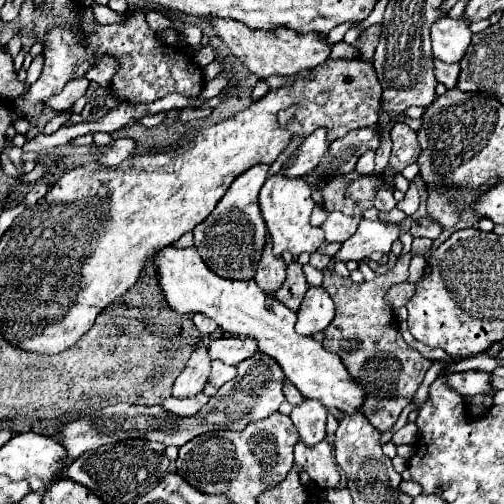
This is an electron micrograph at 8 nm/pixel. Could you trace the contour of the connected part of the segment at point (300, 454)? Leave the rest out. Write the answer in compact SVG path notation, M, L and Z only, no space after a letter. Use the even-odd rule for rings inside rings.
M321 442L315 448L307 448L305 444L295 444L295 464L303 466L309 478L323 490L335 490L341 486L341 472L335 464L335 456L331 452L329 442Z

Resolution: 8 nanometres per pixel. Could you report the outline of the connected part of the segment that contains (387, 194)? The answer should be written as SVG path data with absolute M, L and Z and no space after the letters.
M381 188L381 190L377 192L377 196L375 196L375 208L377 208L381 214L385 214L385 212L391 212L395 206L397 206L397 202L395 202L395 198L393 198L393 192L391 192L389 188Z

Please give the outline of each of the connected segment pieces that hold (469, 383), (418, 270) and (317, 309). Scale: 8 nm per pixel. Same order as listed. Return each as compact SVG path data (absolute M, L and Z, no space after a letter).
M467 370L467 372L449 372L447 384L457 390L463 396L475 396L475 394L485 394L491 392L491 374L479 372L479 370Z
M413 255L409 265L408 282L415 283L422 276L427 260L423 256Z
M309 286L297 316L297 332L311 336L315 332L325 330L331 324L335 316L335 302L327 292L323 292L321 286Z

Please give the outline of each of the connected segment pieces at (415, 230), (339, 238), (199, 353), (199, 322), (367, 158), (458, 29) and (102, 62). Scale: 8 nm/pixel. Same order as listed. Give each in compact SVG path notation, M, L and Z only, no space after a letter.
M419 218L419 220L413 222L409 234L411 234L411 236L421 236L421 238L431 238L431 240L435 240L435 238L441 234L441 230L443 230L443 228L441 228L439 224L435 224L431 218Z
M331 212L321 224L327 242L343 242L357 232L361 216L347 216L343 212Z
M201 342L191 354L185 370L177 376L171 396L179 396L179 398L197 396L199 392L203 392L209 372L211 372L211 360L207 356L207 346Z
M195 314L195 316L193 316L193 322L195 322L195 326L197 326L197 330L199 330L201 334L213 334L215 328L217 328L215 320L211 320L209 316L203 316L203 314Z
M365 152L365 156L359 158L355 170L359 174L371 174L373 172L373 166L375 166L375 152Z
M441 18L431 26L433 58L443 62L459 62L471 42L471 30L463 20Z
M103 54L103 56L97 56L95 64L87 70L85 78L95 80L99 86L107 88L107 86L111 86L111 80L117 74L117 70L119 70L119 62L113 56Z

